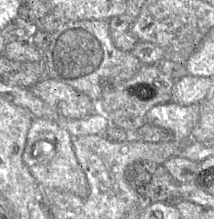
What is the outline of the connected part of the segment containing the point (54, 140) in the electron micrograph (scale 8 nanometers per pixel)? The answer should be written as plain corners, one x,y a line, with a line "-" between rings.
41,117
33,119
27,134
23,161
37,180
40,188
60,189
80,197
89,195
89,184
76,158
73,137
55,120

